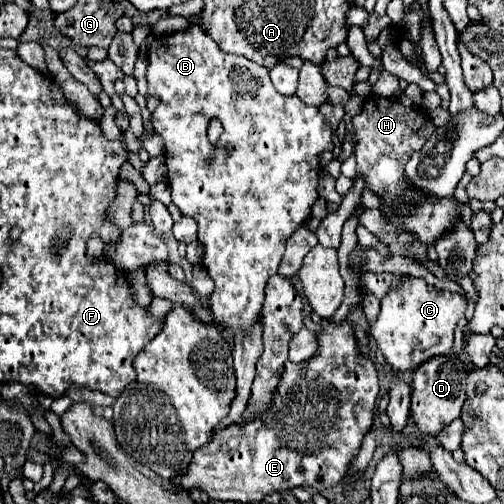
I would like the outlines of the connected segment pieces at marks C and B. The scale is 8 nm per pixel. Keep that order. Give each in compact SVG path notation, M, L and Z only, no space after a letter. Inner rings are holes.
M413 278L383 298L379 318L371 324L371 336L393 370L415 370L421 362L437 354L453 352L453 332L459 320L465 316L465 310L467 310L467 298L463 294L449 292L449 290L437 290L435 286L429 286L427 282Z
M191 24L185 32L175 32L175 34L167 34L167 36L159 36L151 48L149 48L149 66L147 66L147 82L149 82L149 94L151 96L157 96L161 102L157 104L155 112L153 112L153 126L155 126L155 132L161 134L163 142L165 142L165 166L167 166L167 180L169 180L169 186L171 186L171 198L173 198L173 204L183 212L183 216L191 216L197 226L199 226L199 242L203 244L203 266L207 268L209 276L213 278L215 282L215 290L211 292L209 296L209 312L213 316L213 320L223 326L225 330L231 330L233 334L239 332L239 330L245 330L249 332L259 316L261 316L261 308L263 308L263 300L265 300L265 284L267 280L277 274L279 270L279 262L283 258L283 252L285 252L285 242L287 242L287 236L291 236L301 224L305 218L309 218L309 212L311 212L311 206L315 204L315 200L319 198L317 194L317 180L319 180L319 170L321 170L321 164L319 164L319 154L325 152L325 150L333 150L333 142L331 142L331 128L329 124L323 120L323 116L319 114L319 110L315 106L307 106L303 104L297 96L283 96L279 94L273 84L271 84L271 78L269 78L269 70L247 60L245 56L239 56L239 54L227 54L223 52L199 26ZM211 118L217 118L221 120L223 124L223 134L221 138L217 140L217 144L211 144L209 138L207 138L207 124ZM225 144L233 144L233 152L231 154L225 154ZM213 158L211 164L207 164L205 160Z

